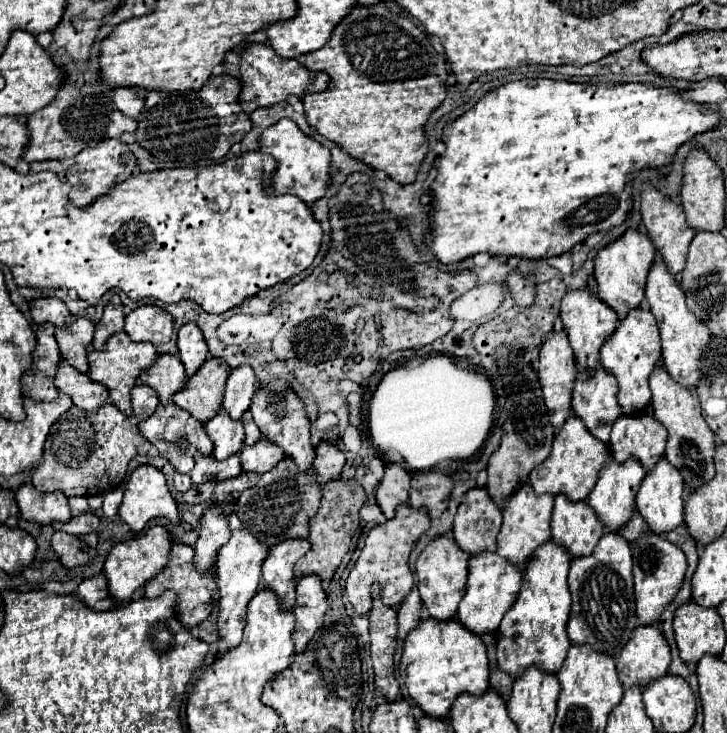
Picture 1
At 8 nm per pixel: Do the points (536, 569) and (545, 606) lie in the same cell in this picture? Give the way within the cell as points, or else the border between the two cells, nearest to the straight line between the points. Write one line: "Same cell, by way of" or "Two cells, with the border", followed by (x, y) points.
Same cell, by way of (536, 588)

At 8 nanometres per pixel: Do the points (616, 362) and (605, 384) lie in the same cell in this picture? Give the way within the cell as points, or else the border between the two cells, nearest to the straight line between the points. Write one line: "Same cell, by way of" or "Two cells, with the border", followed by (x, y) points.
Two cells, with the border (600, 366), (617, 380), (617, 397), (622, 414)

